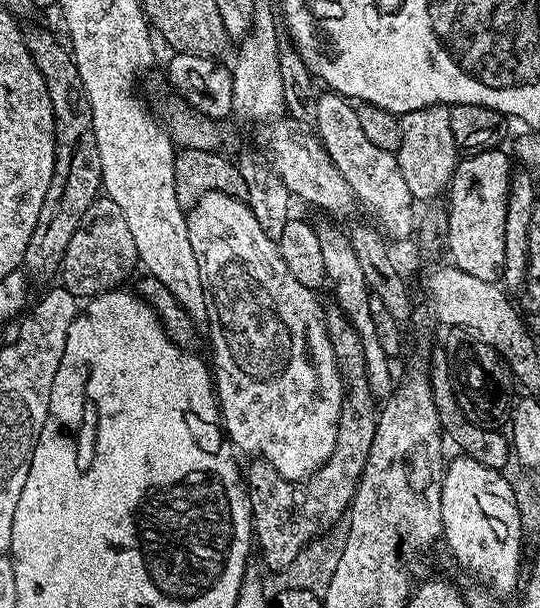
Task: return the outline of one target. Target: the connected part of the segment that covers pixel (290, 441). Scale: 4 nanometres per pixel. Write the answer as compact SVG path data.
M212 192L201 198L201 201L193 209L188 210L186 215L190 230L190 246L194 250L194 258L198 258L198 270L202 274L210 312L214 320L216 316L216 328L220 331L220 336L212 340L212 348L216 351L216 364L220 367L214 372L214 387L218 397L223 431L237 449L240 447L242 451L249 452L249 457L262 459L270 466L274 466L274 470L284 480L303 482L309 476L313 476L330 458L336 441L342 402L346 399L344 381L340 378L340 368L336 365L336 355L328 337L328 325L322 315L322 308L320 312L320 304L316 301L317 293L311 288L302 286L302 282L298 282L298 278L294 278L294 274L286 270L286 262L280 253L279 243L266 236L245 201L230 197L224 192Z

